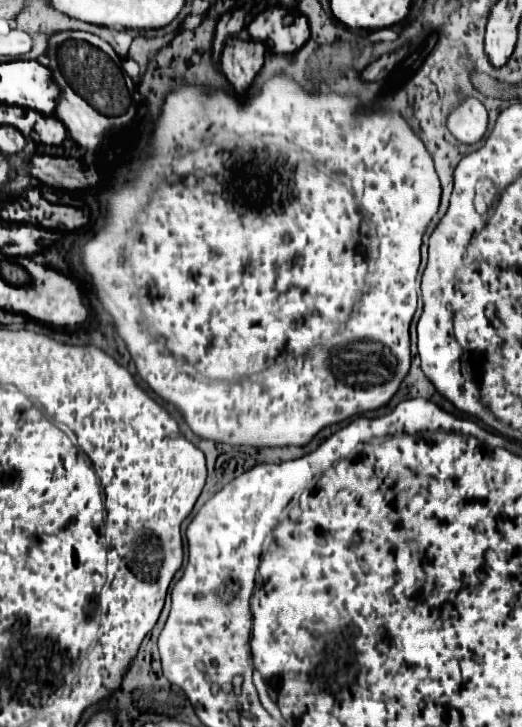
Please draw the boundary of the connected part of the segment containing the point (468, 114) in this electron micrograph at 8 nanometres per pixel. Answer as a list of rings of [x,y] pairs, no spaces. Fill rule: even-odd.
[[[473,96],[463,98],[447,116],[447,130],[463,144],[479,142],[487,132],[485,106]]]

